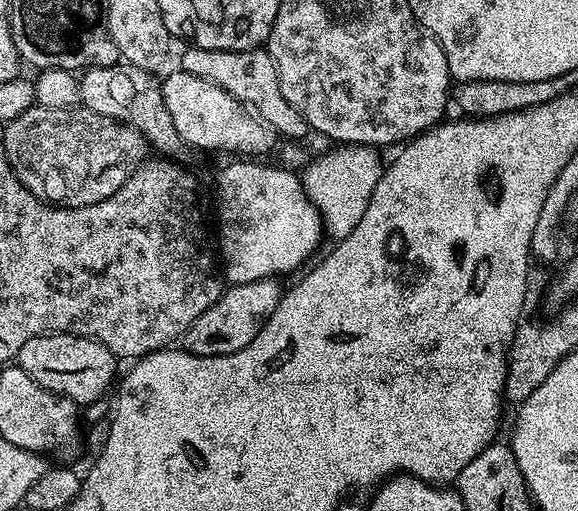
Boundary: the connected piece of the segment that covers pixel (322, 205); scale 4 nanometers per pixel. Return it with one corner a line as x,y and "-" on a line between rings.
344,144
332,148
335,148
332,152
309,160
302,169
301,179
305,194
323,217
324,233
338,242
353,234
353,226
361,222
365,206
369,206
369,198
373,198
373,190
377,190
377,182
383,176
385,160
370,144

